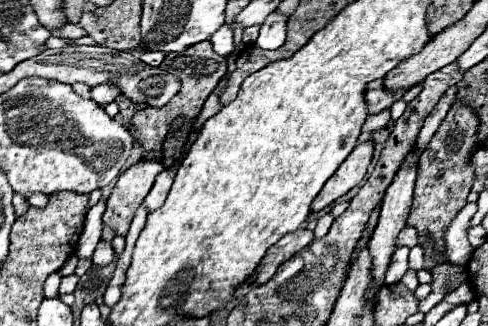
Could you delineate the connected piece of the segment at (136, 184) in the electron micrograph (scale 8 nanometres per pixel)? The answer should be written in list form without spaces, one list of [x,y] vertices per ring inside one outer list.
[[[142,160],[134,166],[130,166],[124,174],[120,174],[120,178],[108,198],[108,208],[104,212],[106,228],[102,232],[102,240],[112,242],[112,238],[116,234],[126,236],[136,208],[148,196],[156,176],[162,170],[164,170],[164,166],[160,162]]]

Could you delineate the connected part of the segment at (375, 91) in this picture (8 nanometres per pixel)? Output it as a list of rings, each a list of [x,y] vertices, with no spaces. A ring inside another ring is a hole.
[[[372,80],[366,86],[366,104],[368,104],[370,114],[378,114],[378,112],[390,108],[392,102],[396,102],[400,98],[402,98],[402,92],[388,92],[382,86],[382,80]]]

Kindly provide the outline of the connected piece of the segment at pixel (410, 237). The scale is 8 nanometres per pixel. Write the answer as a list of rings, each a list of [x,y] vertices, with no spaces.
[[[404,228],[400,234],[398,234],[398,242],[396,242],[396,246],[400,248],[400,246],[408,246],[408,248],[412,248],[412,246],[416,246],[418,244],[418,232],[414,232],[414,228]]]

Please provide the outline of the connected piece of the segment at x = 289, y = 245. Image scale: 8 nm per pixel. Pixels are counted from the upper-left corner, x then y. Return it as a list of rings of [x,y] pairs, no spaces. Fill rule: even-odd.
[[[296,230],[292,234],[286,234],[282,240],[278,240],[268,250],[264,260],[260,262],[260,266],[256,270],[256,284],[268,282],[282,262],[290,260],[294,254],[298,254],[302,248],[306,248],[312,240],[314,240],[314,232],[310,232],[310,230]]]

